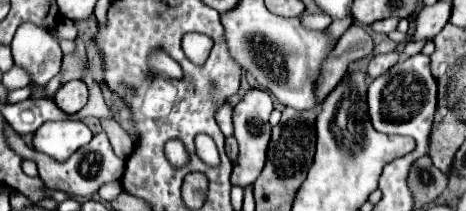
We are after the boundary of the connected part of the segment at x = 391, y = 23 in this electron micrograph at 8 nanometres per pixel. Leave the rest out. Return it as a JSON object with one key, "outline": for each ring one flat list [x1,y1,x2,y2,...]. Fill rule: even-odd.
{"outline":[[392,17,392,19,382,19,382,21,378,21,378,23,374,23,372,25,372,29,376,31,376,33,392,33,392,31,396,31,396,25,398,25,398,17]]}

